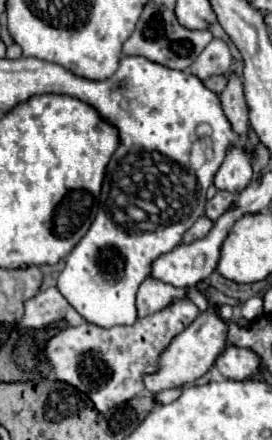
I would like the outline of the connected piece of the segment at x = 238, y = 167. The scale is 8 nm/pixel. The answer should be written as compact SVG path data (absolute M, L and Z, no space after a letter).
M230 148L222 168L218 170L214 178L214 186L218 190L228 190L228 192L242 192L252 180L252 166L250 158L240 150L240 148Z

